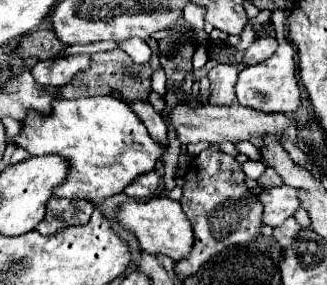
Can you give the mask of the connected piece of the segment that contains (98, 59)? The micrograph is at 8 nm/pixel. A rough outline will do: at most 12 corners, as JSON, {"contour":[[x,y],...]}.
{"contour":[[123,49],[93,53],[57,99],[111,95],[147,101],[159,55],[137,65]]}

